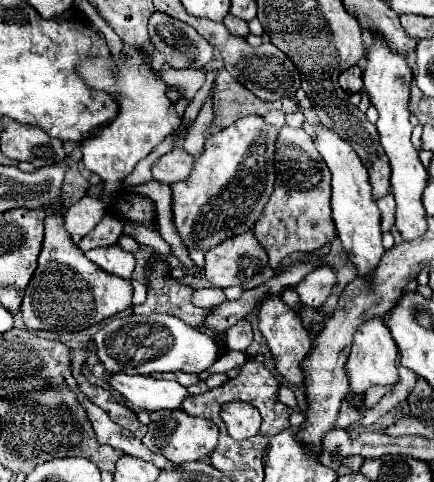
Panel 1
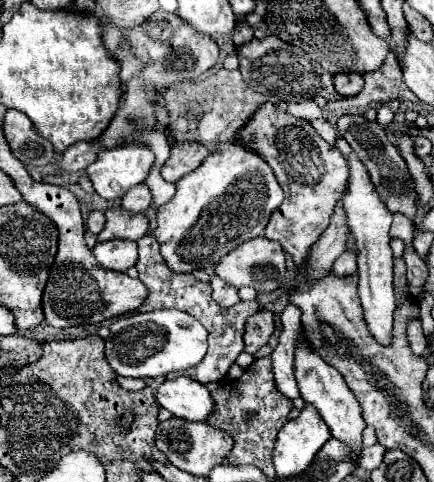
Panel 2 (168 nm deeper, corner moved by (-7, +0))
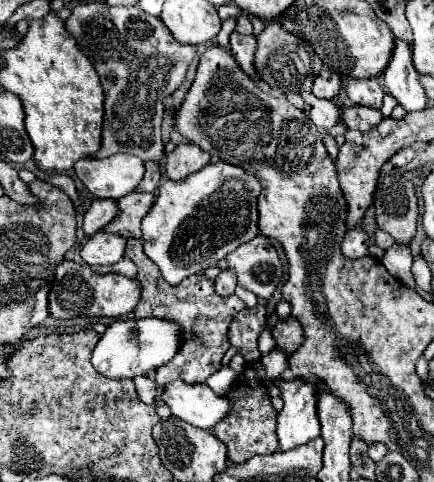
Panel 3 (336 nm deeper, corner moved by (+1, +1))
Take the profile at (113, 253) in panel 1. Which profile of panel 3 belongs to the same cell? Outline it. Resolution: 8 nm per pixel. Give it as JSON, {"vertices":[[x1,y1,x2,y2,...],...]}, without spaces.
{"vertices":[[98,231,82,247,80,255,88,265,114,265,122,259,126,239,114,233]]}

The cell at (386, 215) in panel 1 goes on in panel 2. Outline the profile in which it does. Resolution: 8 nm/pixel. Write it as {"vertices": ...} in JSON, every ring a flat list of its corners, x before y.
{"vertices":[[396,214,394,222,392,222,392,228,390,228,390,236,392,238,402,238,404,242,412,240,412,236,414,236,414,222,408,216,404,216,404,214]]}

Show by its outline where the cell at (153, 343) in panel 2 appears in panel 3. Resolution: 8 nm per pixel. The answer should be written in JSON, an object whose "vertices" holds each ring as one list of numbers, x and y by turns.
{"vertices":[[148,317,148,319,118,319,100,337,92,351,94,369,108,379,134,379,168,363,180,347,180,329,176,323]]}

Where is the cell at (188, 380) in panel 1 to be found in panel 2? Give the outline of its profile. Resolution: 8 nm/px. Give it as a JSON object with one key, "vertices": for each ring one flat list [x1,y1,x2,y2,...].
{"vertices":[[146,234,144,238,138,240,138,264,136,270,140,272,140,280,142,284,148,288,148,296,144,300,144,304,138,308,142,312,146,310,156,310,156,308,176,308,176,310,184,310,190,316,194,316,206,330,208,330,208,356,204,356,204,360,198,366,192,366,188,370,184,370,182,374,200,382,200,384,208,384,208,382,220,382,228,368,236,362,238,354,244,350,244,324,246,320,258,312,258,304,252,302,238,302,236,306,230,308,222,308,212,300,212,288,208,282,200,282,196,280,192,274,180,274,168,268,166,260,160,254,160,242,156,242,156,238,152,234]]}

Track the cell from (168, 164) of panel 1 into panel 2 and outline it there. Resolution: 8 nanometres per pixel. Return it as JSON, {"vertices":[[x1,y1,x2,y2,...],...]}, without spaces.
{"vertices":[[176,142,172,146,170,158,162,166,162,178,166,182,178,182,182,176,194,172,208,154,210,152,202,144,196,144,196,142]]}

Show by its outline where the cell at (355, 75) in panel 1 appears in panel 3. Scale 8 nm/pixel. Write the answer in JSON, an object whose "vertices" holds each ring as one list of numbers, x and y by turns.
{"vertices":[[320,71,320,75,314,79,312,93,320,99,332,99,334,95,340,93,340,89,342,89,340,85,342,85,340,75,336,75,332,71]]}

